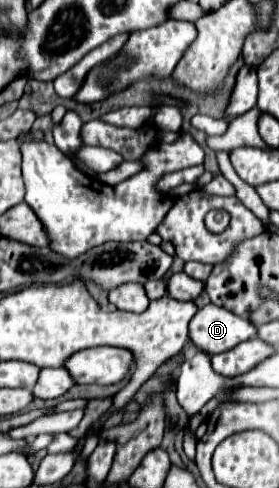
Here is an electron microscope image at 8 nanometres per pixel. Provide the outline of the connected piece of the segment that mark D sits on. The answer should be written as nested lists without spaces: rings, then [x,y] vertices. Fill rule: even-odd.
[[[212,303],[202,307],[190,321],[190,341],[196,345],[196,349],[208,353],[210,357],[230,351],[254,335],[256,327],[248,319]]]

